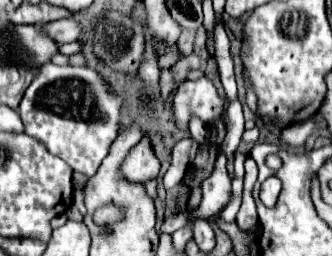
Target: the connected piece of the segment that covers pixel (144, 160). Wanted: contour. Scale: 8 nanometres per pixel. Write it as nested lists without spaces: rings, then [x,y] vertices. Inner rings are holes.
[[[142,138],[124,158],[122,166],[120,166],[120,174],[134,182],[134,184],[144,184],[150,178],[156,178],[160,170],[160,162],[152,152],[150,140]]]

